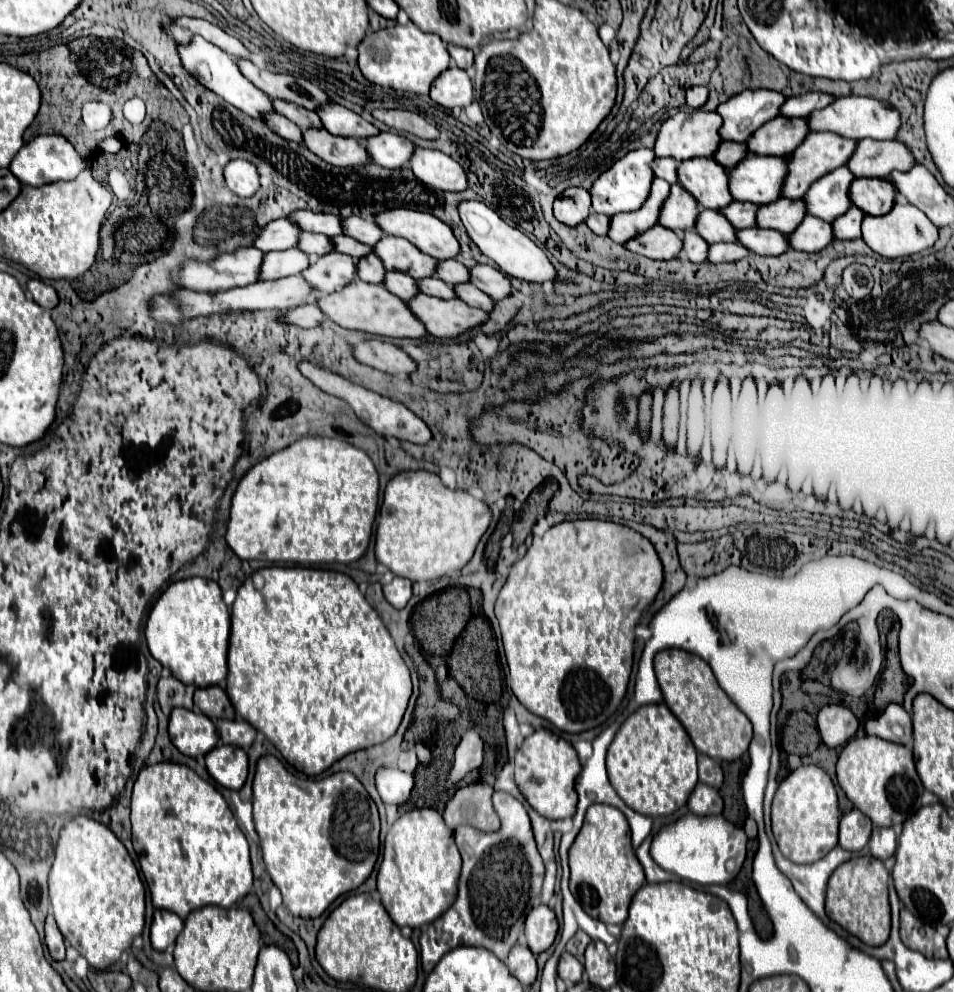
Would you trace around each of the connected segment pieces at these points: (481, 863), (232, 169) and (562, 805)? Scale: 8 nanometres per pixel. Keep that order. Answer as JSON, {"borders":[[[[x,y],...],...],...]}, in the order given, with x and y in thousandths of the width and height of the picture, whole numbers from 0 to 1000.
{"borders":[[[[528,797],[518,799],[518,811],[526,828],[524,838],[507,840],[493,832],[476,836],[476,846],[484,862],[480,904],[476,912],[457,928],[447,932],[440,943],[440,967],[444,981],[451,981],[468,959],[482,953],[512,957],[524,969],[530,969],[532,959],[547,941],[556,898],[566,896],[568,892],[570,874],[549,811]]],[[[245,160],[235,168],[235,180],[243,195],[249,199],[262,199],[273,189],[268,168],[258,160]]],[[[566,735],[553,741],[539,763],[539,781],[545,799],[558,811],[558,816],[572,826],[595,826],[602,822],[606,807],[602,797],[602,785],[606,777],[608,767],[602,753],[574,735]]]]}

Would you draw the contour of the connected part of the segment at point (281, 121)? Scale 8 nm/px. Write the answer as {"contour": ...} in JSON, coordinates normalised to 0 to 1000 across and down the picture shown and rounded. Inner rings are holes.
{"contour":[[[277,114],[275,116],[275,122],[287,132],[287,134],[291,134],[294,138],[300,138],[300,140],[304,140],[304,142],[312,142],[312,144],[317,144],[317,132],[314,132],[314,128],[312,126],[308,126],[304,120],[300,120],[300,118],[296,118],[294,114]]]}

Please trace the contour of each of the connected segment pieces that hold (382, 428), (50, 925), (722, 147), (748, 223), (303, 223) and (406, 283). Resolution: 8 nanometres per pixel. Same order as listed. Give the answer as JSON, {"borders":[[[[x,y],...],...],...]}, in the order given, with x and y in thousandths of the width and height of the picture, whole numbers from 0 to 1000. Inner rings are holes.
{"borders":[[[[319,362],[317,366],[312,366],[312,372],[314,372],[317,378],[319,378],[321,382],[325,382],[333,392],[338,392],[338,394],[342,394],[342,396],[346,396],[346,398],[350,398],[350,400],[354,400],[354,402],[361,402],[361,404],[371,412],[371,416],[375,418],[375,422],[382,424],[384,428],[388,428],[394,436],[398,436],[398,439],[411,439],[411,441],[415,441],[415,443],[430,445],[430,447],[438,447],[438,449],[444,449],[447,445],[451,445],[453,436],[449,434],[447,426],[444,426],[438,418],[434,418],[426,408],[421,408],[421,406],[417,406],[417,404],[411,404],[411,402],[407,402],[407,400],[400,400],[400,398],[396,398],[396,396],[392,396],[392,394],[388,394],[388,392],[384,392],[384,390],[379,390],[379,388],[373,388],[373,386],[365,384],[363,380],[340,372],[340,370],[333,368],[333,366],[325,366],[325,364]]],[[[55,922],[48,924],[48,947],[46,949],[50,953],[50,959],[52,959],[52,965],[55,967],[59,967],[59,969],[67,967],[67,945],[61,939],[59,928],[57,928]]],[[[757,142],[746,158],[748,158],[748,162],[755,164],[757,168],[765,170],[765,168],[769,168],[776,160],[782,158],[782,146],[780,146],[780,144],[769,144],[769,142]]],[[[767,203],[761,209],[753,211],[771,231],[782,231],[782,229],[790,229],[790,215],[792,215],[795,207],[790,205],[774,205]]],[[[317,211],[317,213],[306,213],[300,219],[319,233],[338,235],[338,237],[346,237],[346,239],[358,235],[358,231],[354,229],[354,219],[350,219],[346,215],[329,215],[325,211]]],[[[405,273],[400,289],[407,291],[411,297],[417,297],[423,303],[434,299],[434,295],[438,295],[438,291],[434,289],[434,281],[421,273]]]]}

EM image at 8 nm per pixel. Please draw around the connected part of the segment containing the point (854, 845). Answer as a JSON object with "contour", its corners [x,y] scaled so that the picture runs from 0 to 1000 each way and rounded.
{"contour":[[[893,816],[881,826],[878,852],[887,858],[895,858],[895,860],[904,858],[912,846],[912,840],[914,840],[914,828],[904,818]]]}

